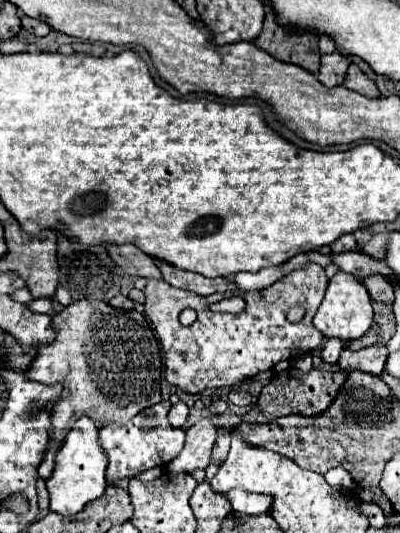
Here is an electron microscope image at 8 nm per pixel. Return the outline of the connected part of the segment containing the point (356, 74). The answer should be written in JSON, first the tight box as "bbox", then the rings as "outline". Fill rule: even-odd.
{"bbox":[344,64,380,98],"outline":[[[350,64],[348,72],[346,72],[346,78],[344,78],[344,86],[352,88],[352,90],[356,90],[356,92],[368,96],[368,98],[380,96],[380,92],[378,92],[374,80],[370,80],[370,78],[358,68],[358,64]]]}

